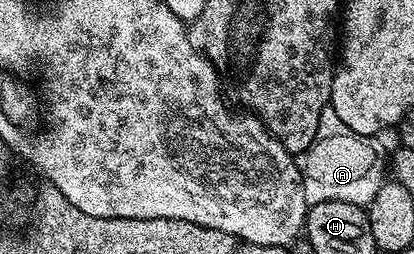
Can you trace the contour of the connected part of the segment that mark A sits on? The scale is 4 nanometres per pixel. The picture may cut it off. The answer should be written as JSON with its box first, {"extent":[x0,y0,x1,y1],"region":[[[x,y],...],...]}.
{"extent":[299,107,387,207],"region":[[[327,107],[319,119],[317,138],[313,140],[311,147],[307,147],[299,157],[301,186],[305,192],[306,202],[318,205],[324,201],[342,201],[343,203],[351,203],[362,207],[369,206],[375,199],[379,187],[387,179],[385,149],[381,146],[381,139],[377,135],[364,137],[355,131],[351,131],[351,127],[347,127],[347,123],[343,123],[343,119],[339,119],[339,115],[335,115],[332,107]]]}

